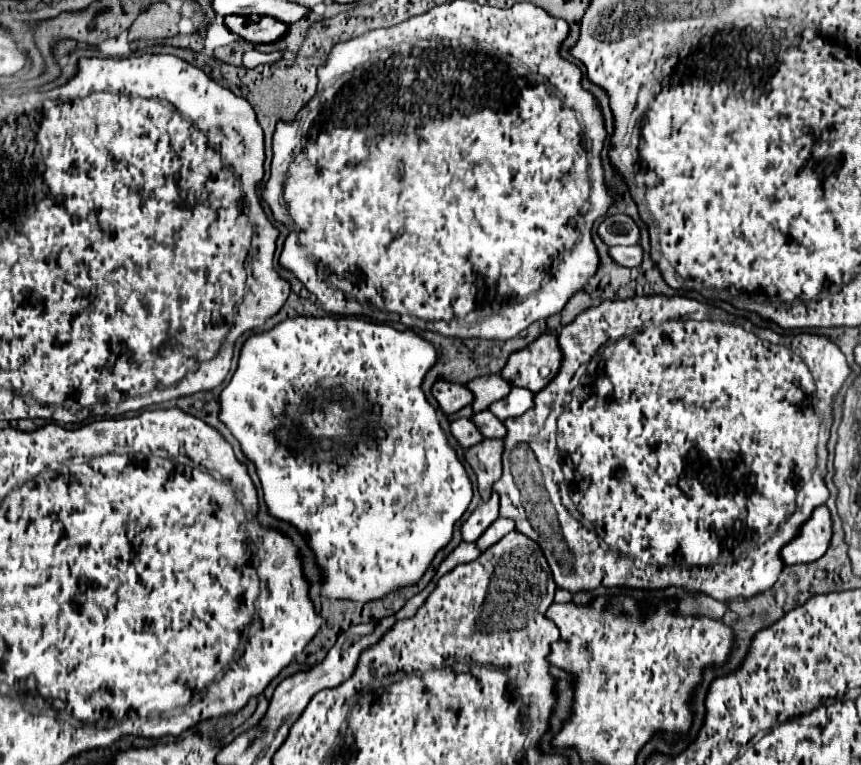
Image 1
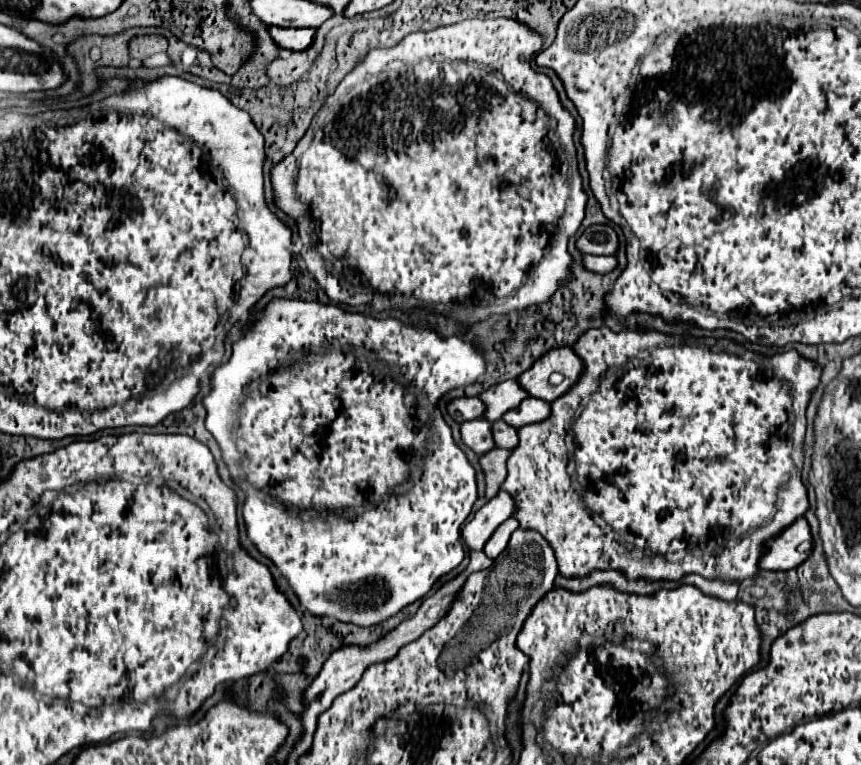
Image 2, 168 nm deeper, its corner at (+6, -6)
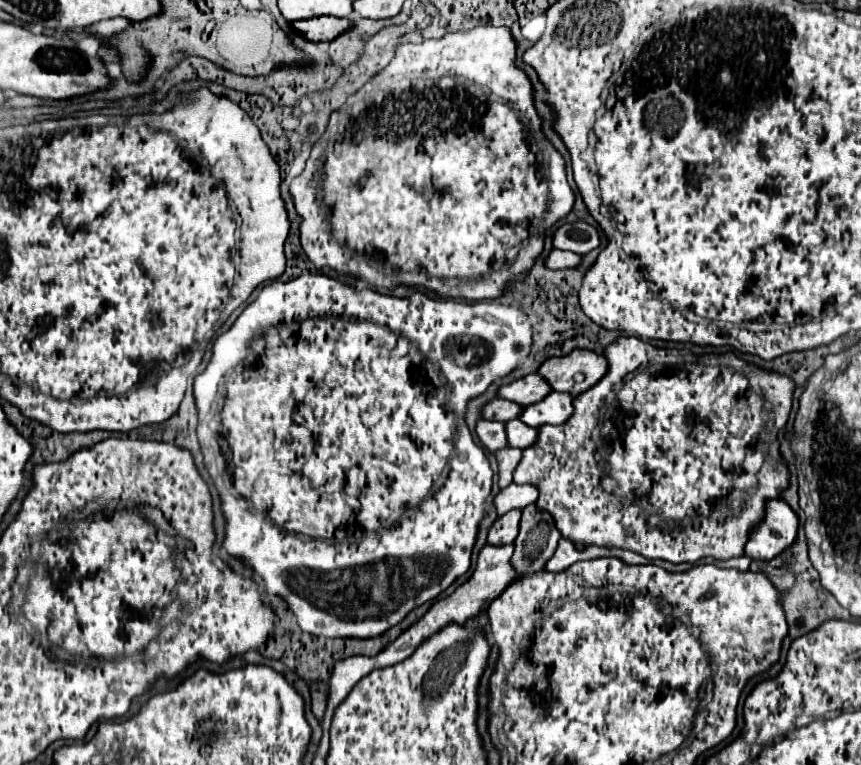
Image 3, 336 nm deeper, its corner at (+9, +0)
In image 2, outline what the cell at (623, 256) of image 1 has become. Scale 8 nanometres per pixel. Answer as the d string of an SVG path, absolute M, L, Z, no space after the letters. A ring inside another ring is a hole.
M583 255L583 267L593 273L609 273L617 265L615 257L597 257L597 255Z

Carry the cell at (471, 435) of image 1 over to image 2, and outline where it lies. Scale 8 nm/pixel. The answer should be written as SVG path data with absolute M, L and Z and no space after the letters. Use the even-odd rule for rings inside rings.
M481 419L481 421L465 421L461 425L461 435L463 441L477 453L485 455L489 449L495 447L493 433L491 433L491 423Z

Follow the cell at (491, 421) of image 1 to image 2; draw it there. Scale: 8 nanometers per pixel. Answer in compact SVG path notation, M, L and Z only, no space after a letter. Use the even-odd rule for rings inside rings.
M497 421L493 423L493 437L495 437L495 445L503 447L503 449L515 449L515 445L519 445L519 435L517 429L507 425L505 421Z

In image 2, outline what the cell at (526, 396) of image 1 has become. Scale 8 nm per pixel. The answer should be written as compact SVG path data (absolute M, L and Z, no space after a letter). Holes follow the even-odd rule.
M527 397L527 401L523 401L517 409L511 409L509 413L503 415L503 421L507 421L513 427L523 427L523 425L531 425L537 421L545 421L551 413L551 403L543 401L543 399L535 399L535 397Z

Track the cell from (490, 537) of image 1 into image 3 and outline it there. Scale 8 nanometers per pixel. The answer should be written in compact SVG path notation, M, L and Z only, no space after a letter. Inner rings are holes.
M512 509L500 519L496 519L496 523L488 531L488 545L510 545L516 539L518 521L520 521L520 509Z

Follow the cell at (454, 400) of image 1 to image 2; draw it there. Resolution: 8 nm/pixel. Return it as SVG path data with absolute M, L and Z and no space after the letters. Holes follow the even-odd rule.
M461 397L461 399L455 399L449 403L449 413L451 417L457 421L457 423L463 423L463 421L475 421L475 419L481 419L485 415L485 405L479 397Z

